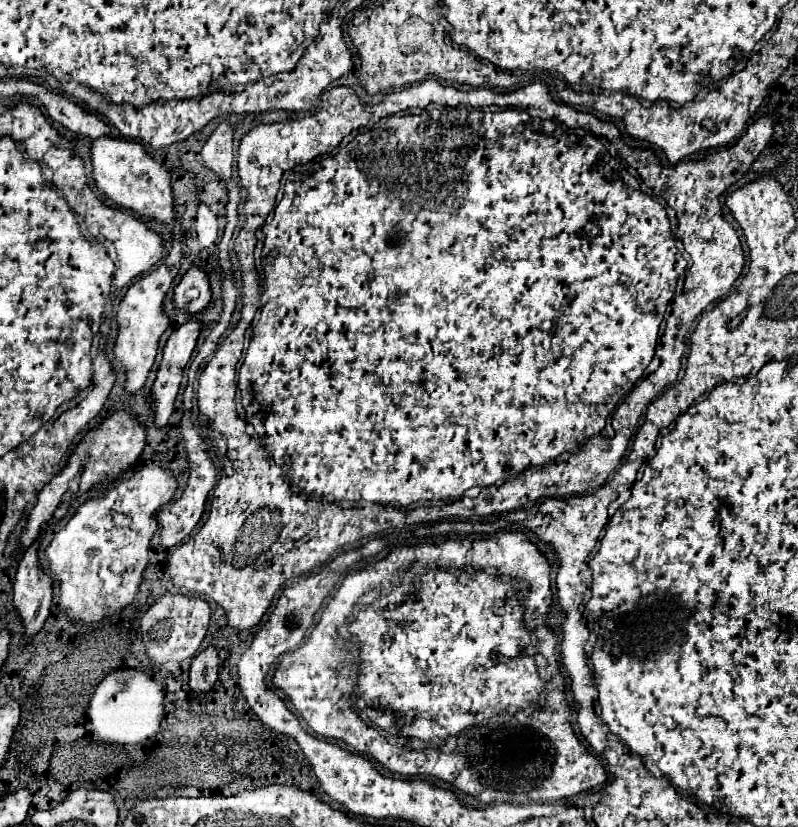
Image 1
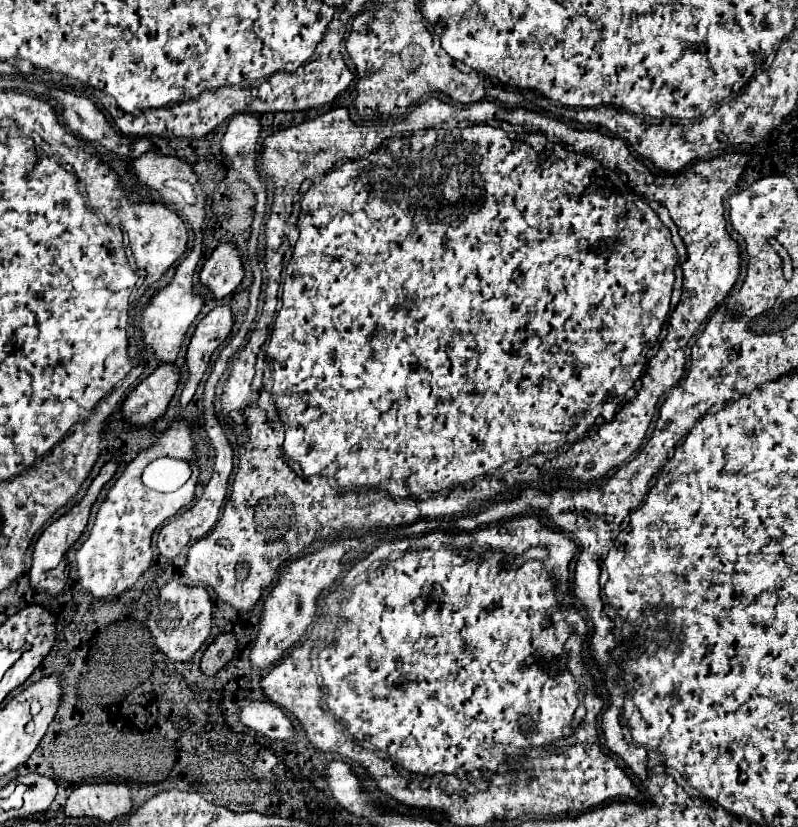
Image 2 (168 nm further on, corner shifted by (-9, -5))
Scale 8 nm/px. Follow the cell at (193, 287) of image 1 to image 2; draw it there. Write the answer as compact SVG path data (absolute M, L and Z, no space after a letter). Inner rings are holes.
M221 243L207 259L201 281L211 289L217 299L227 297L243 281L245 269L241 255L233 243Z

